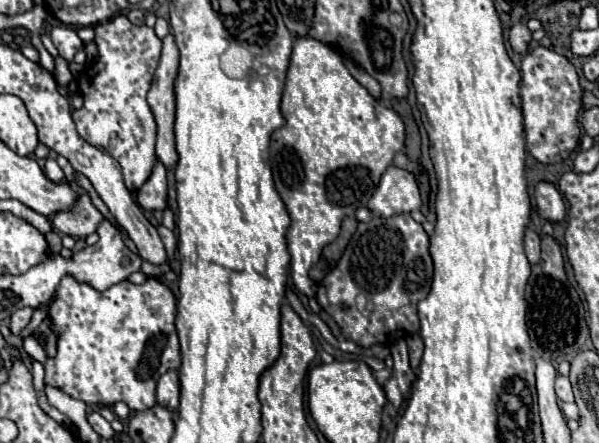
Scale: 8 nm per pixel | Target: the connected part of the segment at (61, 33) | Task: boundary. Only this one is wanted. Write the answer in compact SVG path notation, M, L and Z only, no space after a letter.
M67 25L55 27L55 29L51 31L51 39L53 39L53 43L55 43L59 55L65 57L69 63L73 61L75 53L83 47L81 39L77 37L77 31L71 29L71 27L67 27Z

